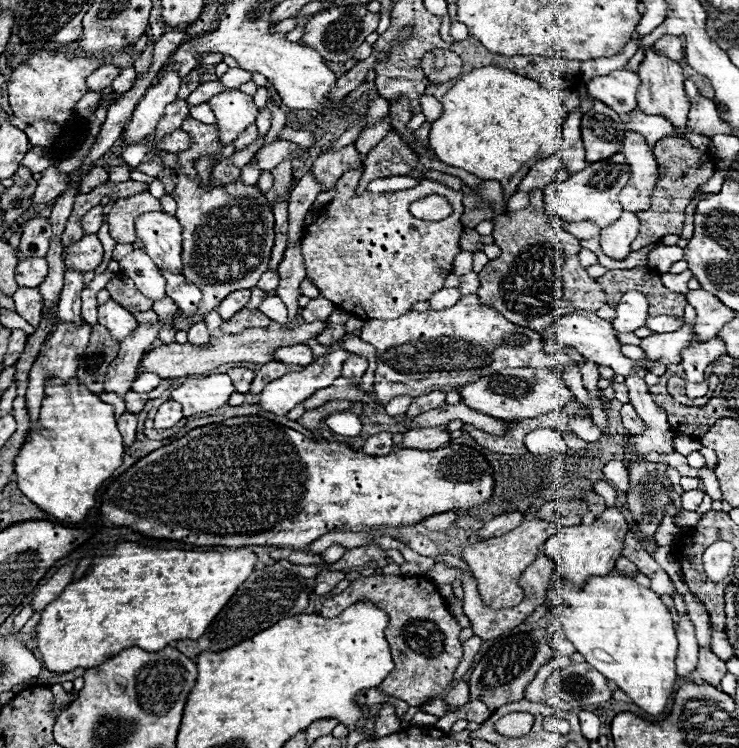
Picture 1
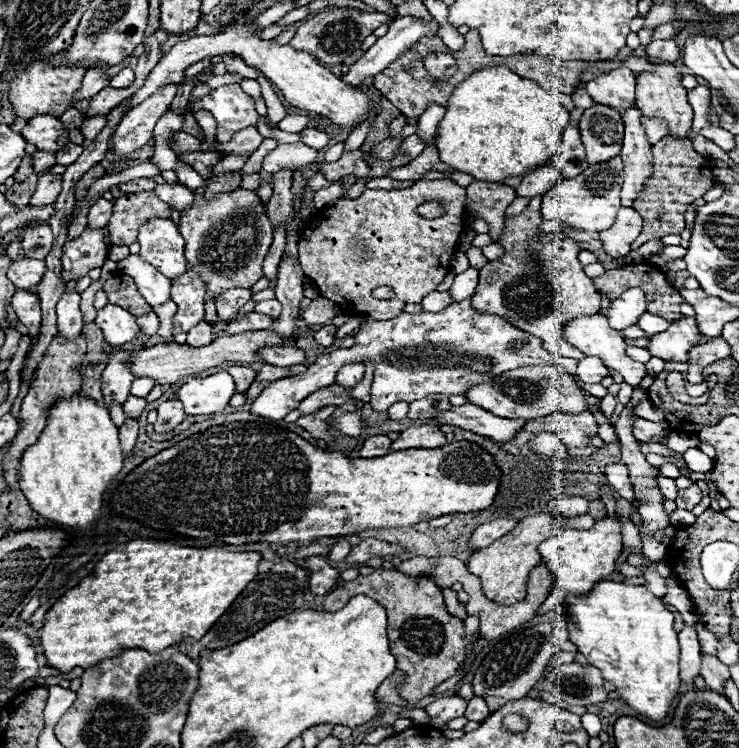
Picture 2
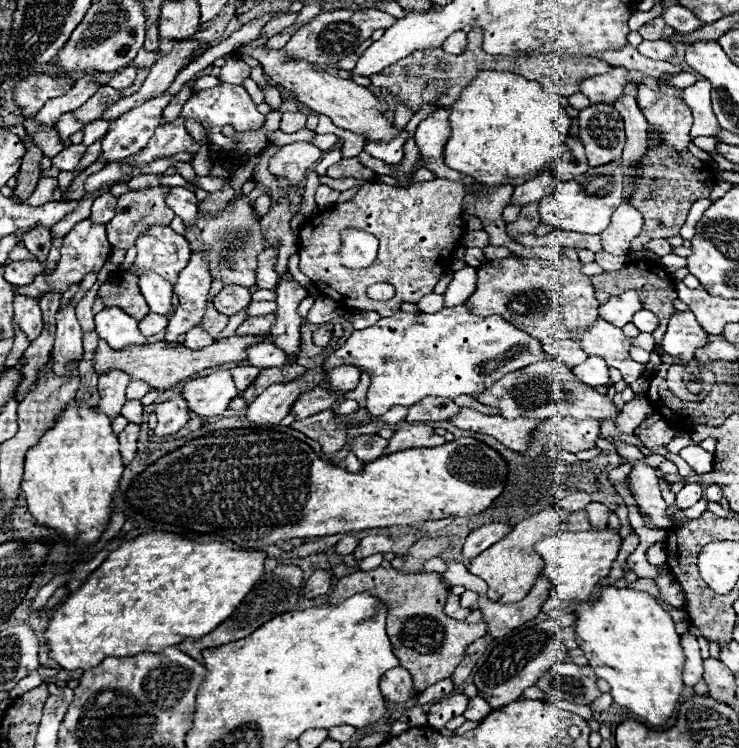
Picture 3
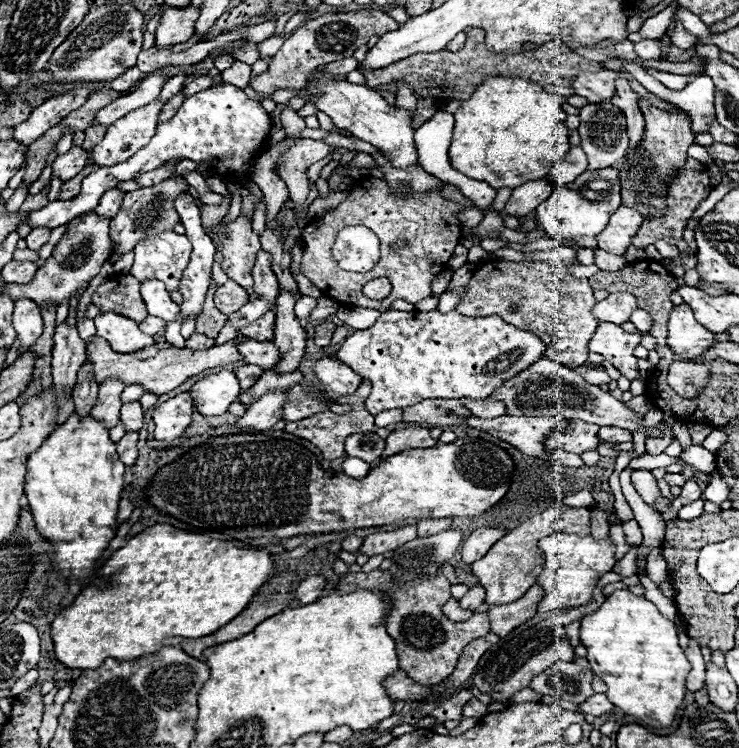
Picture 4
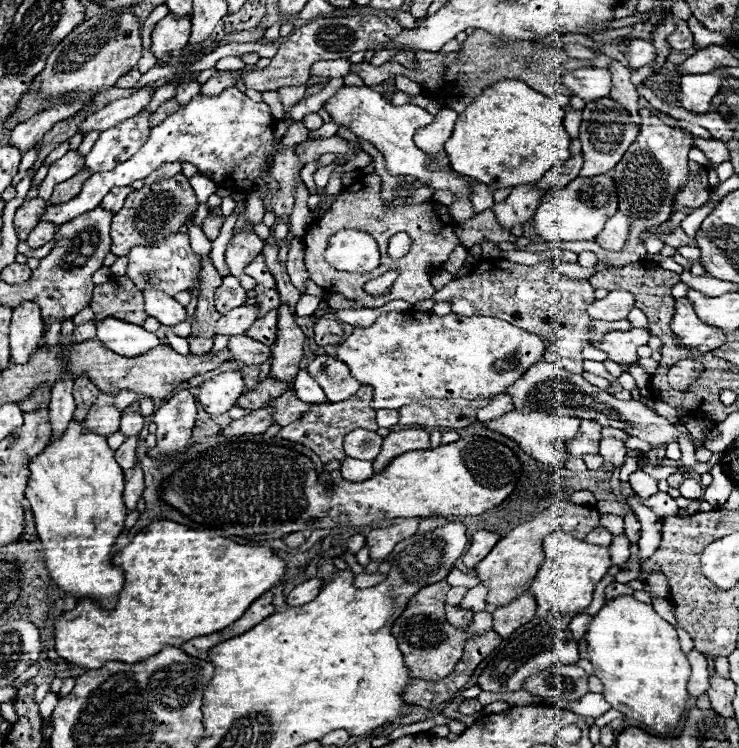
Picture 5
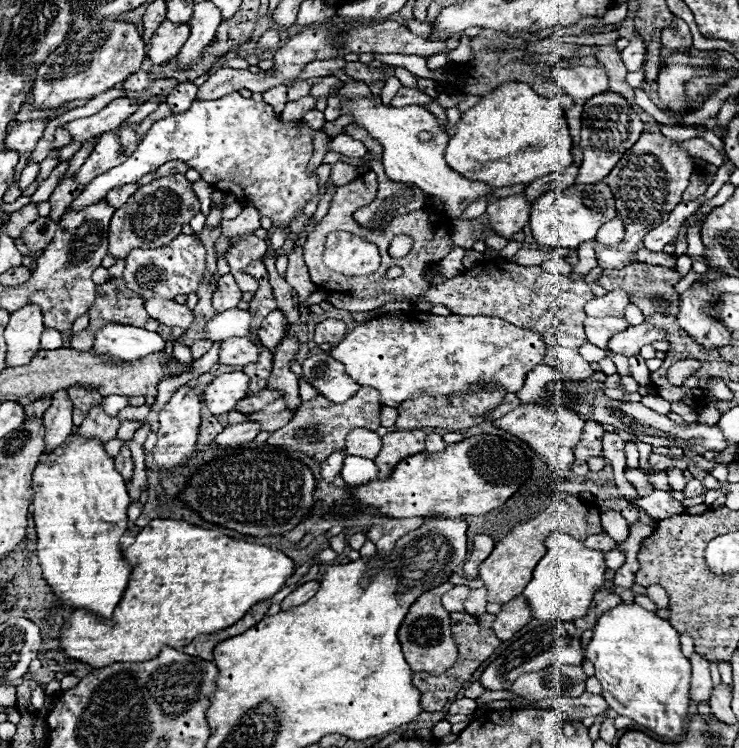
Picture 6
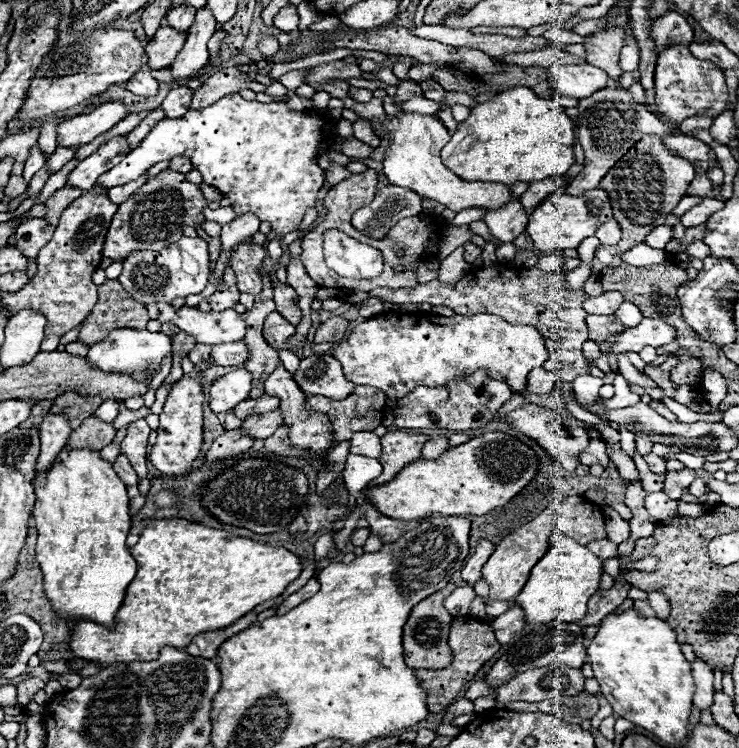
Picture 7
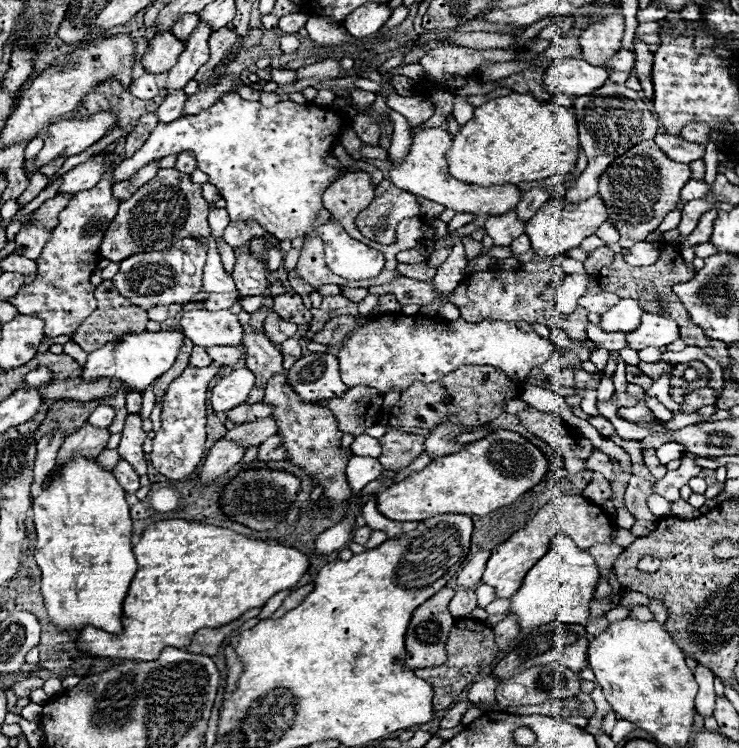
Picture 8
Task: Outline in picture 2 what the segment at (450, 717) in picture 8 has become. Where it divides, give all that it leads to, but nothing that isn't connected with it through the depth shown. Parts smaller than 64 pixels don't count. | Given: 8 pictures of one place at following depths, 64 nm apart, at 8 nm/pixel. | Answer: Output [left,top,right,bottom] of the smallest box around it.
[464,696,490,722]

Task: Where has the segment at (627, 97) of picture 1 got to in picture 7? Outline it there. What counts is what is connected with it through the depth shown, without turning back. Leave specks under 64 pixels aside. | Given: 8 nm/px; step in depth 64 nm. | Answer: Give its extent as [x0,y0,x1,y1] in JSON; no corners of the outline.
[548,64,608,100]

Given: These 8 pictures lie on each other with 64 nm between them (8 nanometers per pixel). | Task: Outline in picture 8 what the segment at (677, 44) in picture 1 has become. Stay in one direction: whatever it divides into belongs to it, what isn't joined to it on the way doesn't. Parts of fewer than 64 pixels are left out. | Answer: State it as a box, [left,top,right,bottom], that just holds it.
[608,48,636,72]

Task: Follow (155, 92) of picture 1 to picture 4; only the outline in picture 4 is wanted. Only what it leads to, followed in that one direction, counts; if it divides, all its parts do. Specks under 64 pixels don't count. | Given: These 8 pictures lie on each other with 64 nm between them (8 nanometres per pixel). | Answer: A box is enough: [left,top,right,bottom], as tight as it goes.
[90,98,166,166]

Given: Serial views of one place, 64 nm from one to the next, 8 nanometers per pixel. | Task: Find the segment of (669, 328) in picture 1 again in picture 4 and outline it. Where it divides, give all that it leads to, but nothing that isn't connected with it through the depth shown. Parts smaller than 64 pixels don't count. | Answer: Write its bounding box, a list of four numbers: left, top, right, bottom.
[630,308,652,332]

